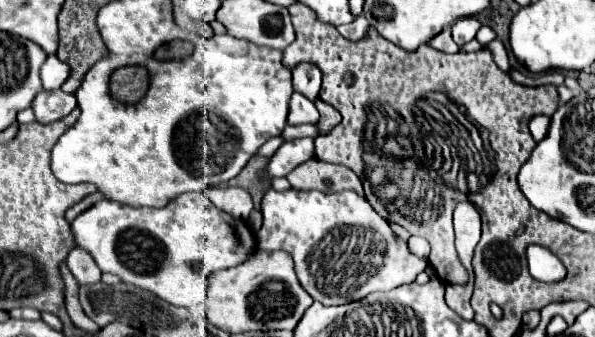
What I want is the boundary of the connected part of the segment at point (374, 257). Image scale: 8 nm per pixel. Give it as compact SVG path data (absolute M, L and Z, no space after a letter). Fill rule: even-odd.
M270 188L262 200L264 222L256 232L258 248L284 250L294 258L296 276L302 288L324 306L340 306L354 300L362 300L370 292L388 292L396 286L408 284L408 260L420 260L408 250L406 240L398 238L390 224L370 206L370 202L354 190L324 194L318 190L286 190L278 192Z

